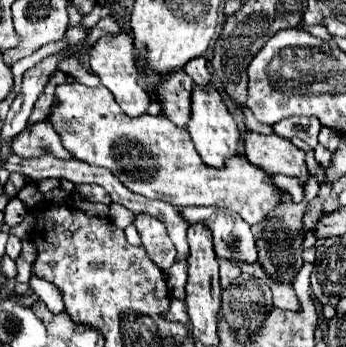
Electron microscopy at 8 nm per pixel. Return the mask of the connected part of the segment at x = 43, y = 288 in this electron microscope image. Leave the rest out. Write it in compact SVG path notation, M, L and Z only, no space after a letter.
M36 275L30 277L28 285L32 287L32 291L46 303L46 307L52 313L62 313L64 311L64 301L60 297L60 291L56 289L56 285L48 285L48 281L40 281Z

